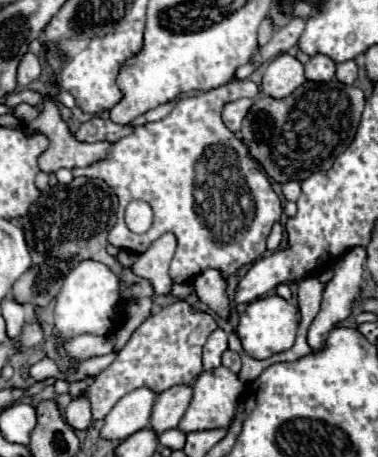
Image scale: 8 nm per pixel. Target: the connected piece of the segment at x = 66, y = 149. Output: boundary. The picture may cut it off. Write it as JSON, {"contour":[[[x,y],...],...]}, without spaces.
{"contour":[[[50,96],[44,98],[42,102],[42,112],[36,120],[28,122],[26,126],[26,132],[44,132],[48,138],[50,138],[50,148],[40,156],[38,164],[40,164],[40,170],[44,172],[56,172],[60,168],[76,168],[76,166],[90,166],[90,164],[96,164],[104,158],[108,158],[108,154],[112,152],[112,144],[110,142],[96,142],[96,144],[88,144],[88,142],[80,142],[76,140],[76,136],[70,132],[68,128],[68,122],[62,118],[60,110],[58,110],[58,102]]]}

